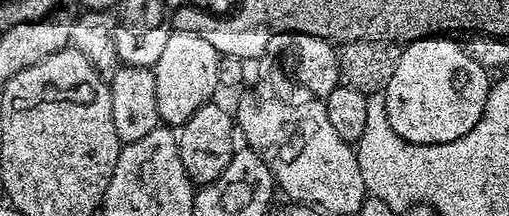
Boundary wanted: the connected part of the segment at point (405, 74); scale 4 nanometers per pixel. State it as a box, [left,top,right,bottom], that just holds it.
[388,35,491,145]

